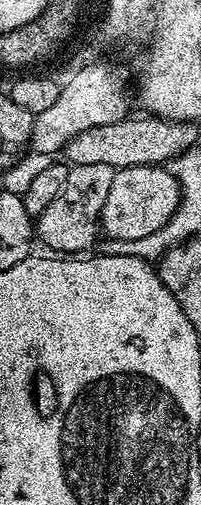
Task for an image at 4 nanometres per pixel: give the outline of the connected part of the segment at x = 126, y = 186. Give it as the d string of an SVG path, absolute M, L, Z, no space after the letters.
M164 166L123 167L113 172L111 189L107 193L107 201L101 210L100 230L109 241L139 241L143 237L151 237L175 213L181 203L181 187L177 178Z

